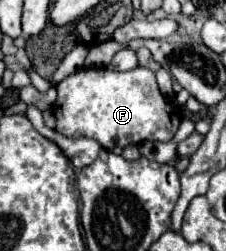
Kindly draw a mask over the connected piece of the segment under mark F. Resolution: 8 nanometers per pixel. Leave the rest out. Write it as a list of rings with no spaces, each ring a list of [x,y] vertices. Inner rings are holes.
[[[141,66],[129,72],[115,72],[109,68],[83,68],[67,76],[57,86],[57,99],[53,105],[53,113],[56,118],[57,132],[61,132],[67,138],[81,138],[81,136],[93,138],[105,150],[113,150],[115,146],[125,148],[129,144],[141,144],[145,140],[169,142],[181,124],[181,112],[169,100],[165,100],[157,88],[155,72]]]

